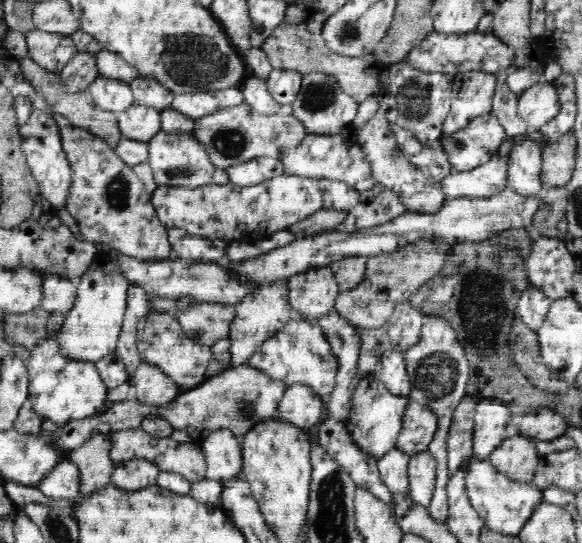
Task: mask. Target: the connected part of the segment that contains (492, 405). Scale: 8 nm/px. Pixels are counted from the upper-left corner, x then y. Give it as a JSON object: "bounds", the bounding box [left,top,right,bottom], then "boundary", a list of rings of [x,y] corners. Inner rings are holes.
{"bounds":[473,398,518,460],"boundary":[[[484,398],[475,405],[473,445],[474,459],[488,460],[504,440],[518,434],[511,406],[500,400]]]}

